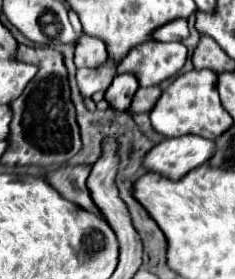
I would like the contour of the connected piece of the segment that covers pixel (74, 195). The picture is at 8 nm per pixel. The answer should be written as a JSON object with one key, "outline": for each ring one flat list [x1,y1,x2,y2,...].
{"outline":[[66,166,66,168,56,168,46,174,46,180,72,204,94,212,98,218,106,220,98,208,94,208,94,200,90,200,90,190,86,188,86,178,90,174,90,166]]}

